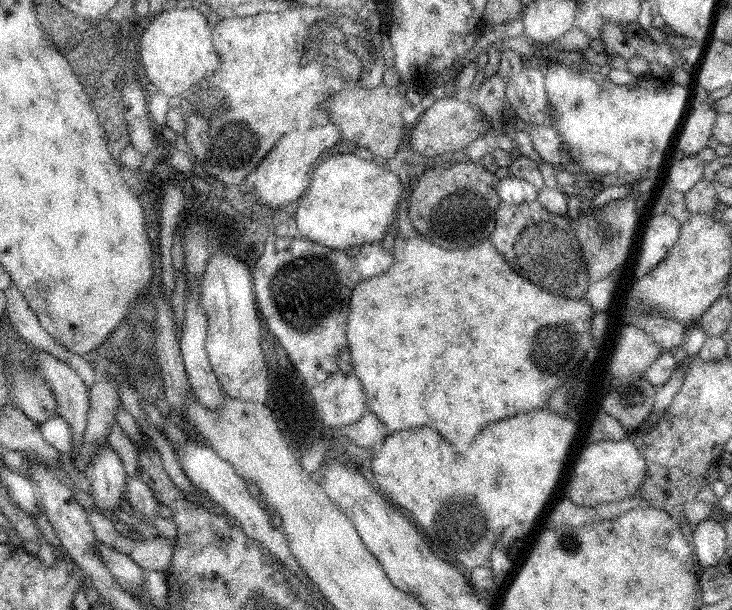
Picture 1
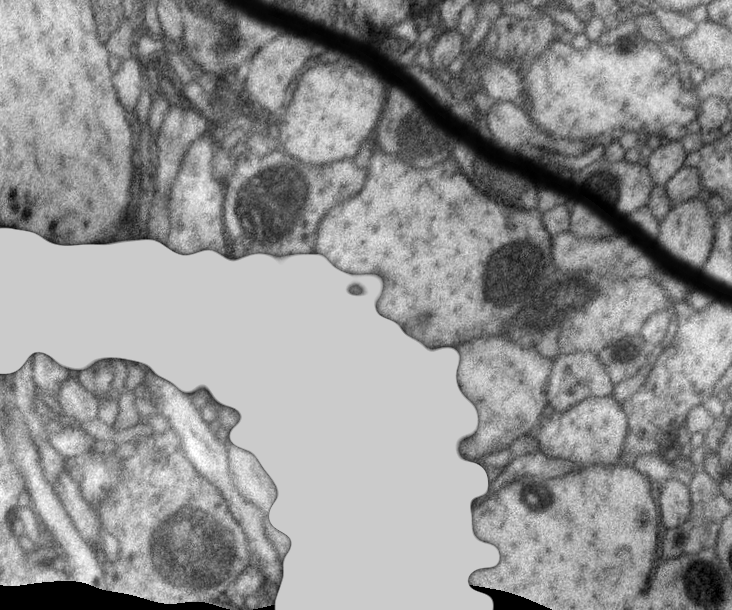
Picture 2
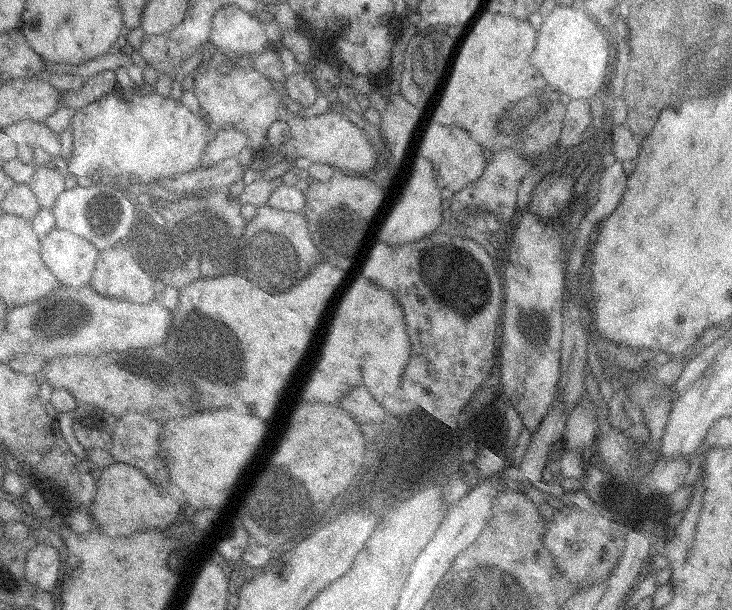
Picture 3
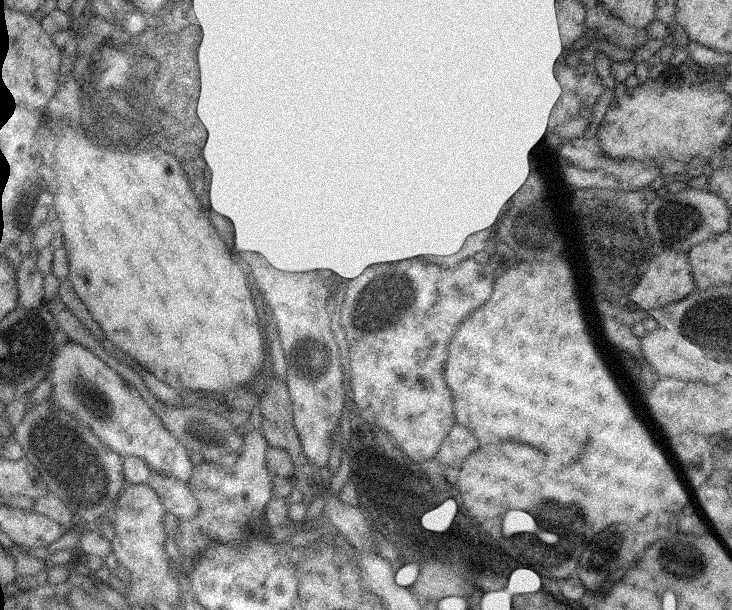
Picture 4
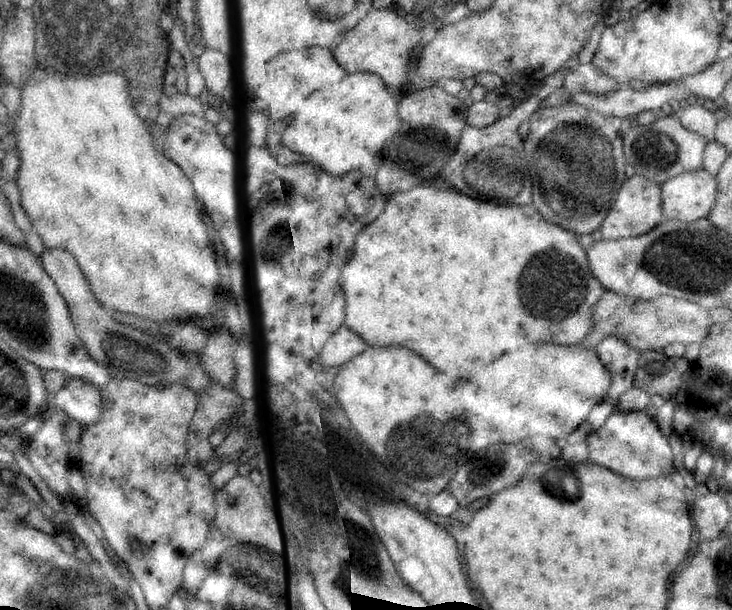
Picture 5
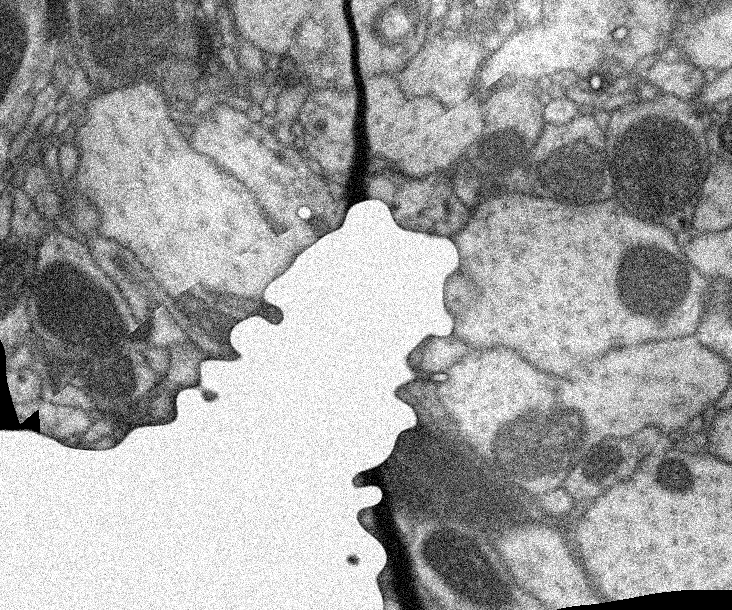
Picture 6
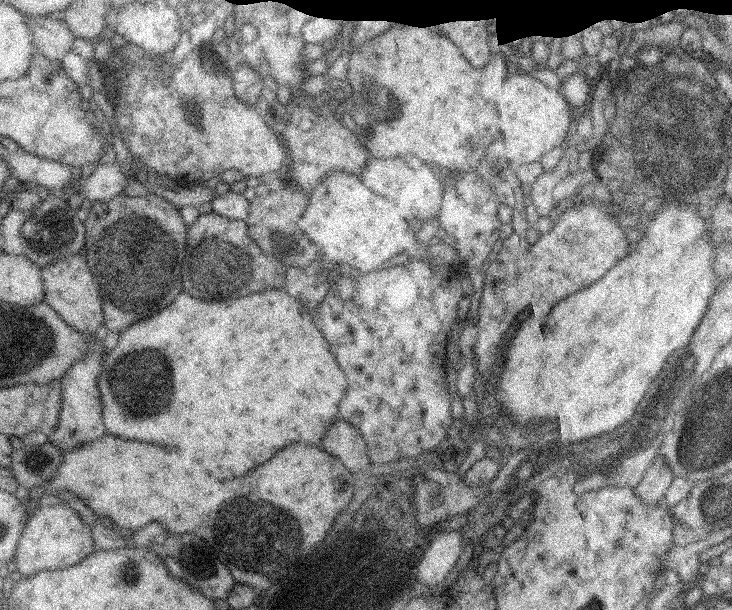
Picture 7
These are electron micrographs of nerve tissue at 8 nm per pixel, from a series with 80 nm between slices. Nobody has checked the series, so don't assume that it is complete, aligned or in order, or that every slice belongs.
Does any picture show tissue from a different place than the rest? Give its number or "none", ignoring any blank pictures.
none

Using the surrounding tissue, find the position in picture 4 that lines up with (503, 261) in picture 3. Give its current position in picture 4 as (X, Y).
(332, 294)

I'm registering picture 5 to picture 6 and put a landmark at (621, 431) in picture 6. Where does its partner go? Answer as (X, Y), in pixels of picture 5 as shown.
(514, 434)

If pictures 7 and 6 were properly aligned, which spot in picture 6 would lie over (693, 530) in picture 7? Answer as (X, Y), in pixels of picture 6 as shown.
(141, 398)

